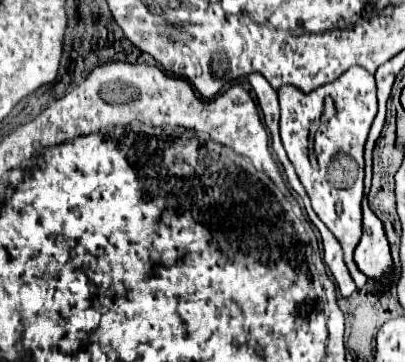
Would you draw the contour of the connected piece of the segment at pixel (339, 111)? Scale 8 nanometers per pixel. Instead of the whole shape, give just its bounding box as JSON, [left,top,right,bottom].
[278,66,378,288]

